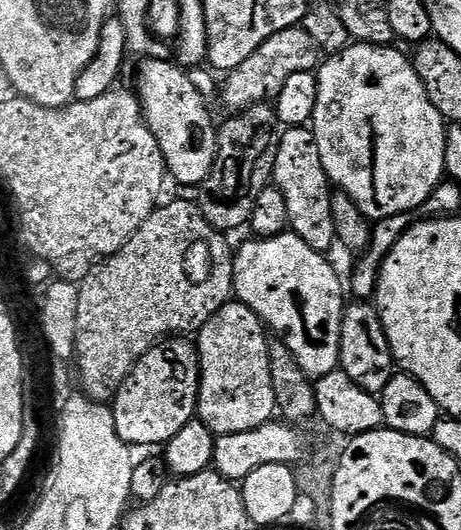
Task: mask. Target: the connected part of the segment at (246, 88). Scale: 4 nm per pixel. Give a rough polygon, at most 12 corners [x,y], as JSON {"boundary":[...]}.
{"boundary":[[300,26],[272,34],[225,77],[231,113],[273,101],[292,74],[320,64]]}

